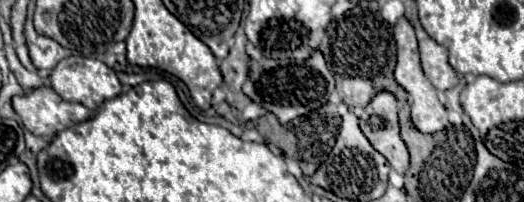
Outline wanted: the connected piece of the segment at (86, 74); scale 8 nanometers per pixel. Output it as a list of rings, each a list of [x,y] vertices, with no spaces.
[[[68,56],[64,58],[50,74],[52,88],[68,102],[80,102],[90,110],[98,110],[104,100],[116,98],[122,92],[122,84],[112,68],[108,68],[104,62],[84,56]]]

